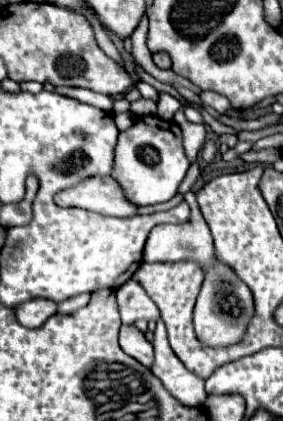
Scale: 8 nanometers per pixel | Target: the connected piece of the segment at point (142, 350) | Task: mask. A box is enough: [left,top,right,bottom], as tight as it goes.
[120,327,154,367]

